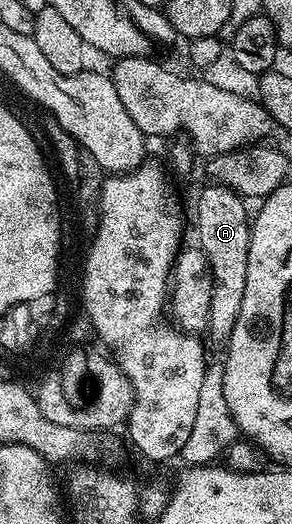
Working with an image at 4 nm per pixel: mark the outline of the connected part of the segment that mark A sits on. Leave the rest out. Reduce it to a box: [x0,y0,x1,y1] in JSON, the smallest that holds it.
[194,183,251,343]

